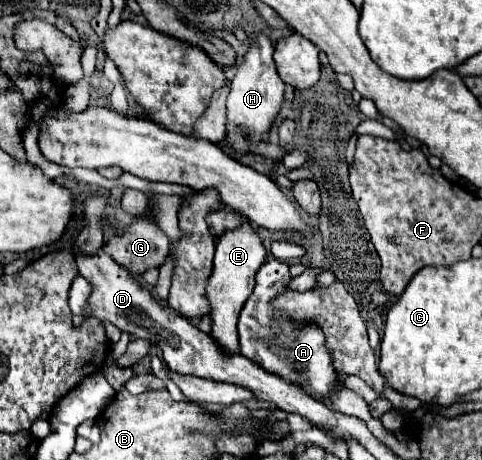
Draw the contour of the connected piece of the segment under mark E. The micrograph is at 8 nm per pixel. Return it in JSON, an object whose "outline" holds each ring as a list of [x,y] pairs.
{"outline":[[[241,216],[241,218],[243,218],[243,222],[241,222],[239,228],[225,230],[217,238],[213,274],[211,274],[209,284],[207,284],[207,298],[211,302],[211,318],[213,318],[211,336],[227,352],[237,352],[239,350],[237,328],[235,328],[237,318],[239,318],[239,312],[241,312],[243,304],[247,302],[247,298],[251,296],[251,292],[255,288],[255,274],[257,274],[257,270],[263,266],[263,262],[267,258],[267,250],[265,250],[263,242],[261,242],[257,230],[251,226],[251,222],[245,216]]]}

